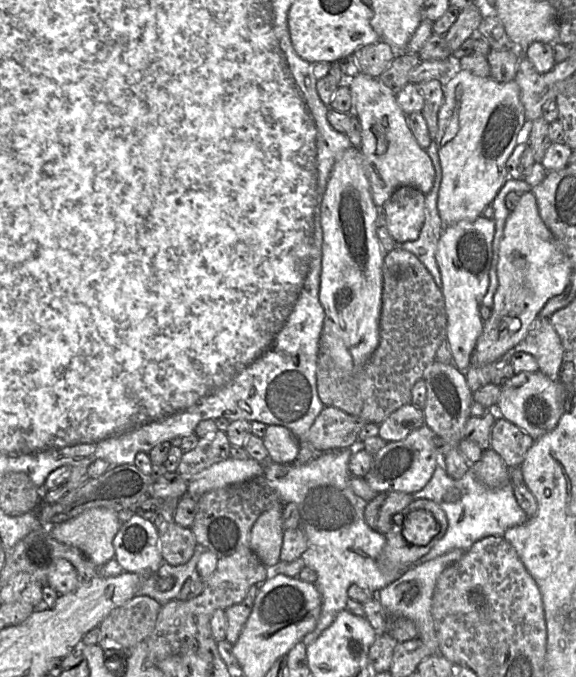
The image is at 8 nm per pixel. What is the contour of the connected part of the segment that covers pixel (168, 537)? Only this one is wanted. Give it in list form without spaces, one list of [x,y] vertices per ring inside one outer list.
[[[174,522],[161,525],[159,531],[159,549],[164,562],[182,565],[193,556],[198,545],[192,530]]]

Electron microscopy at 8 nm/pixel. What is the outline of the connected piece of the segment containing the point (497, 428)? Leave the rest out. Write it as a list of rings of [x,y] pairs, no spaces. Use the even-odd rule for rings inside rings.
[[[498,417],[491,432],[491,449],[510,468],[520,467],[534,439],[512,422]]]

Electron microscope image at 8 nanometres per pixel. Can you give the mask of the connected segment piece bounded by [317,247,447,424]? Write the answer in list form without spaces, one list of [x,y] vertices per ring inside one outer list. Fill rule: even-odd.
[[[400,247],[387,252],[384,256],[382,276],[380,340],[373,354],[352,372],[340,369],[321,342],[317,357],[317,392],[324,406],[338,408],[374,424],[382,423],[401,406],[411,404],[412,387],[422,378],[426,367],[436,360],[437,349],[447,339],[447,315],[442,290],[413,253]]]

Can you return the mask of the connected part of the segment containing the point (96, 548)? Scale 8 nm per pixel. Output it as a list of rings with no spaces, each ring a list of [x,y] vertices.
[[[93,508],[57,524],[50,534],[57,541],[79,549],[96,566],[115,557],[113,540],[122,525],[118,513],[108,508]]]

